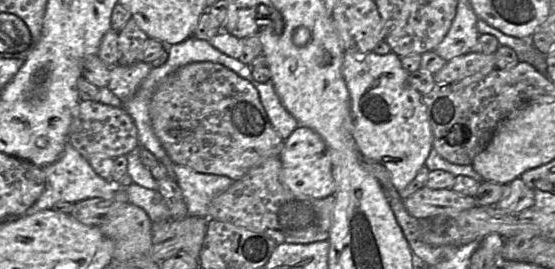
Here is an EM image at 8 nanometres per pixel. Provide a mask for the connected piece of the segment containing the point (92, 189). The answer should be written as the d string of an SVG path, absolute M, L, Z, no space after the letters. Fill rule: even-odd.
M69 141L66 144L65 149L59 159L56 162L43 167L43 169L46 182L44 192L26 212L16 216L24 217L42 210L51 209L58 202L78 203L94 197L109 198L113 196L113 193L115 192L115 184L113 184L110 180L105 180L98 176L89 165L87 159L77 152Z

